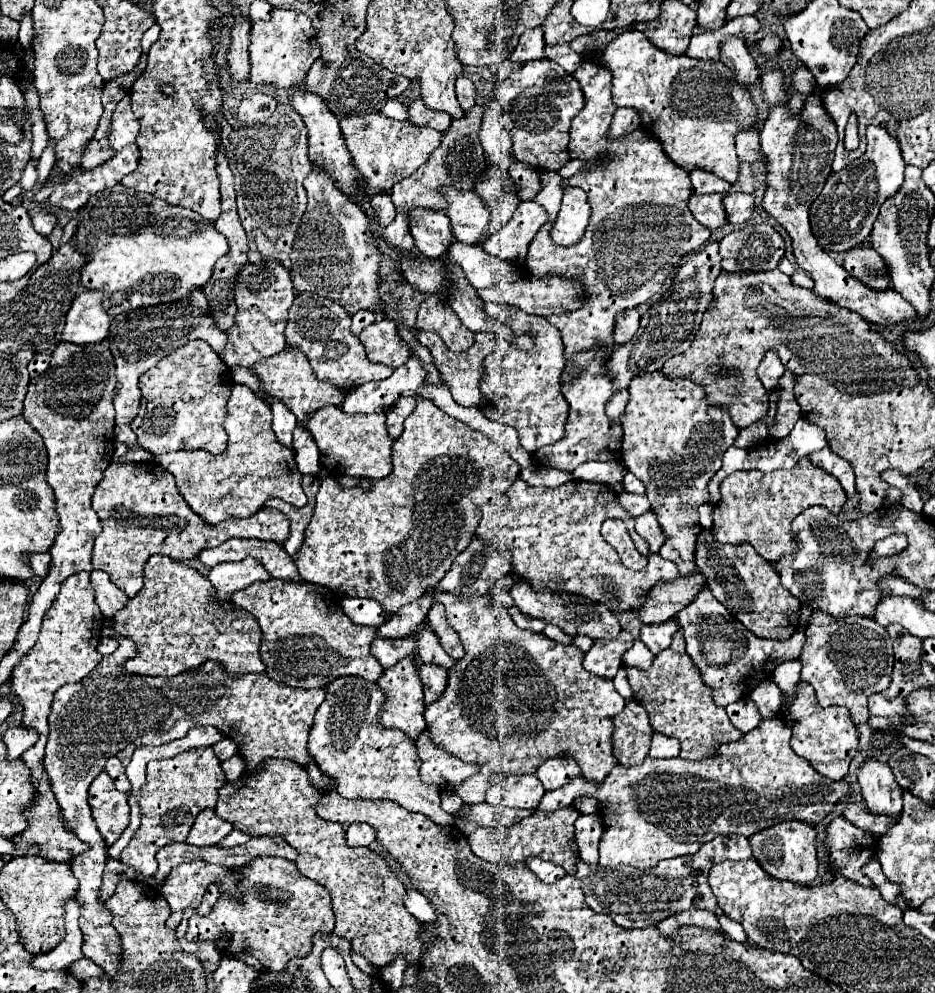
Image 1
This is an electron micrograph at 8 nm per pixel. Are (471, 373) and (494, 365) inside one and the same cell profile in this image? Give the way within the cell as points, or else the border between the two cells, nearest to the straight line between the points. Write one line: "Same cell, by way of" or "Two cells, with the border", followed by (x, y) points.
Two cells, with the border (478, 407), (478, 405), (483, 401), (482, 392), (480, 389), (480, 381), (482, 378), (483, 371), (482, 363), (485, 359), (485, 356), (489, 354)

